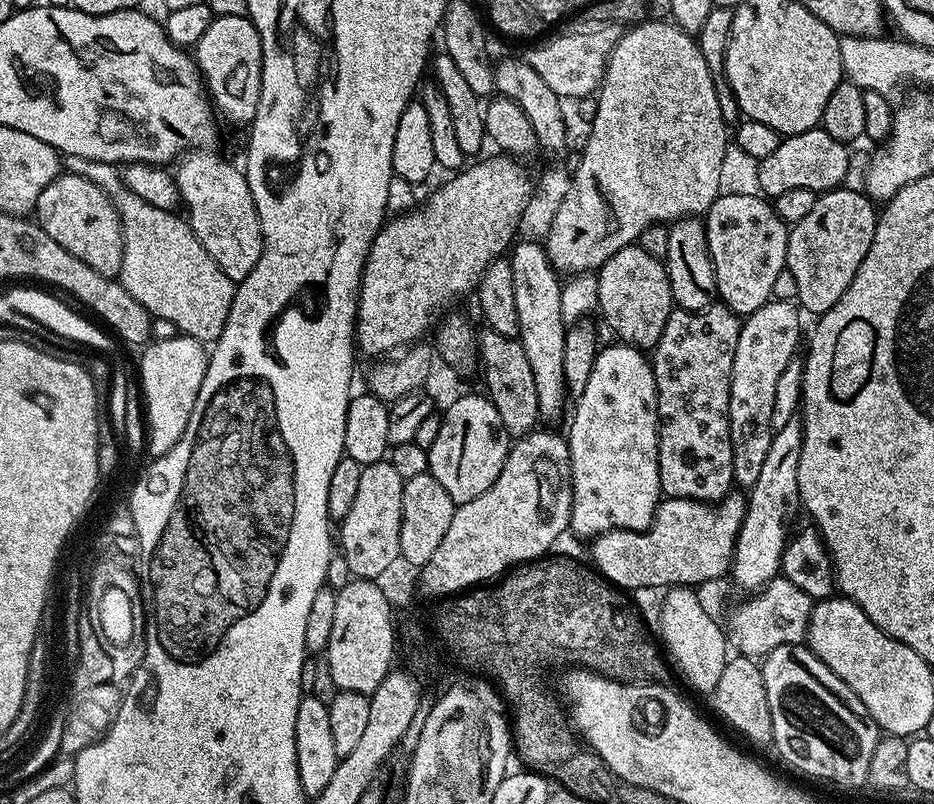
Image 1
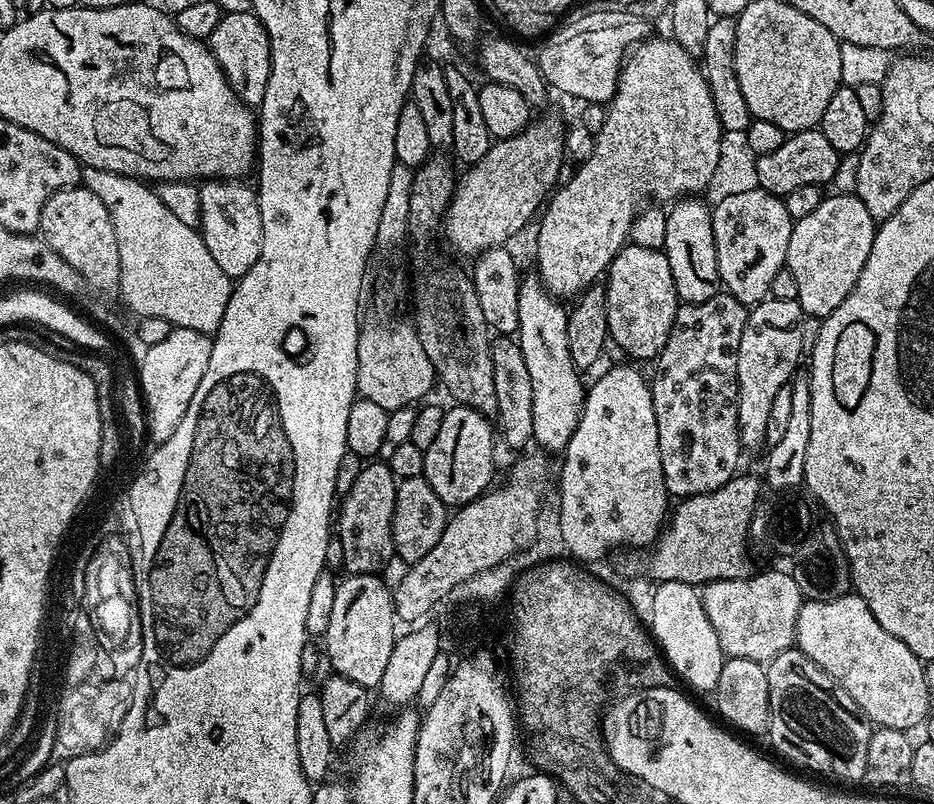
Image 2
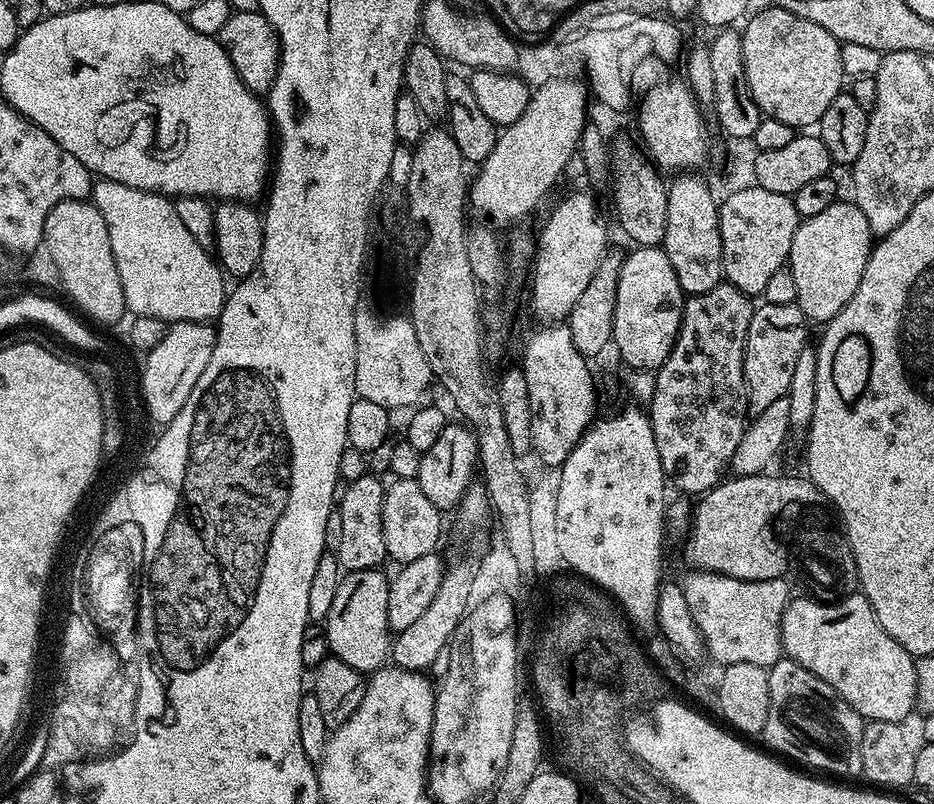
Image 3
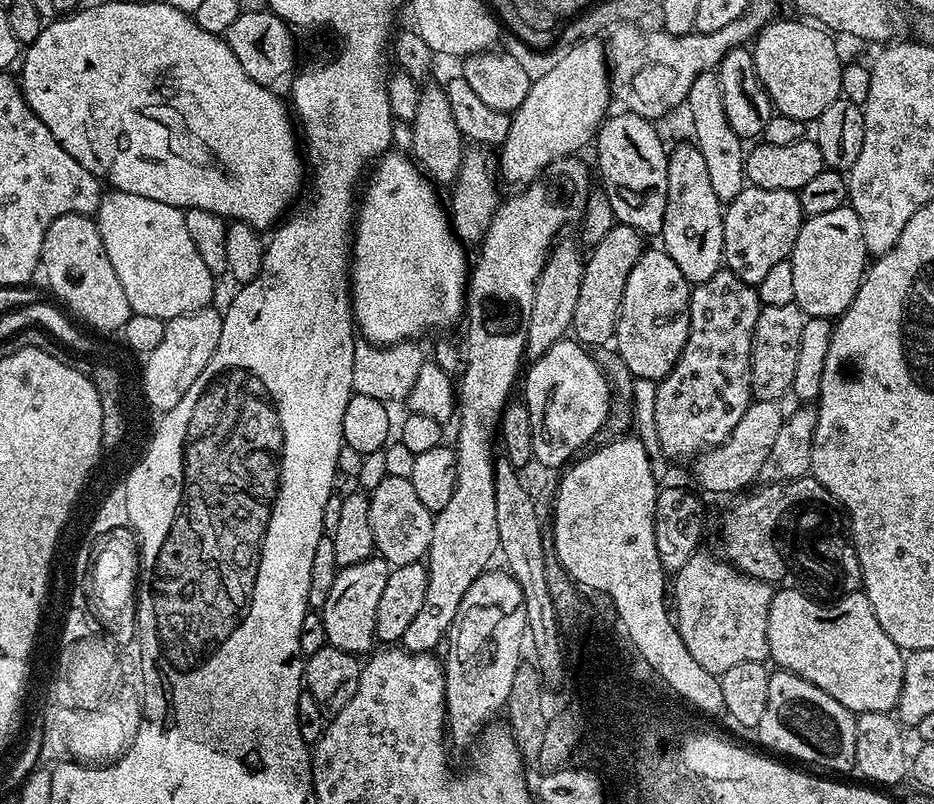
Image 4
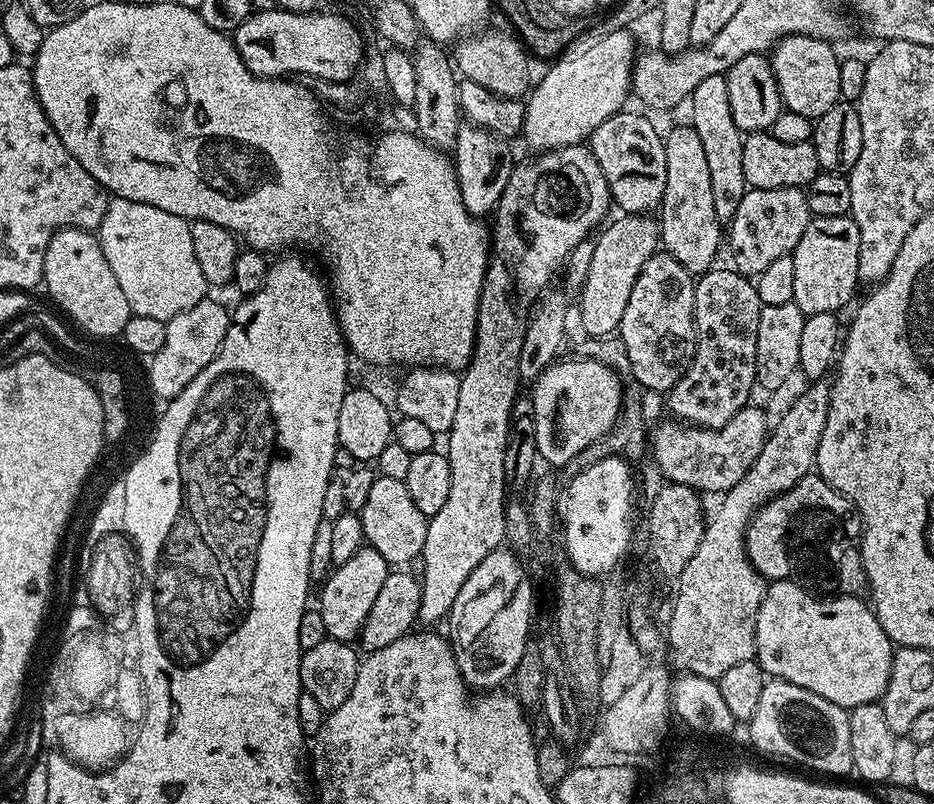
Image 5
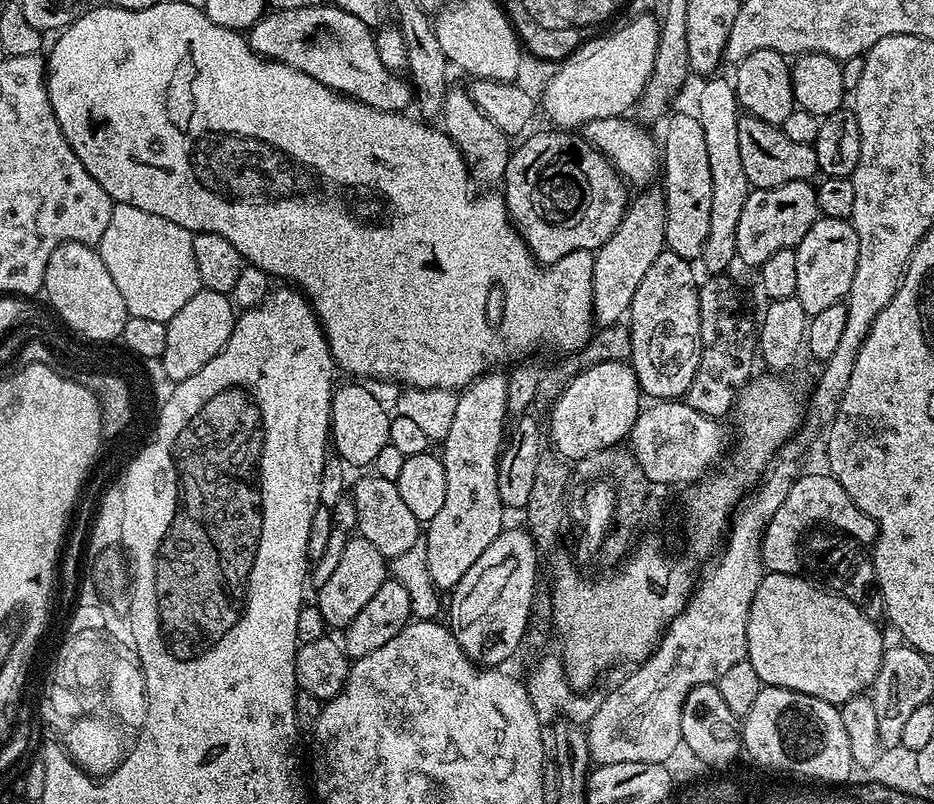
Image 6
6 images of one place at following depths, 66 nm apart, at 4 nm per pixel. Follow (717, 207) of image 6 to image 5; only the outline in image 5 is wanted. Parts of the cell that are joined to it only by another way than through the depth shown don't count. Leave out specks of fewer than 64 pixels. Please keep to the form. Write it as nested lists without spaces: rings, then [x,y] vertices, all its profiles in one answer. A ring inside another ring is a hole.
[[[727,75],[711,76],[698,82],[690,97],[692,117],[690,123],[698,130],[698,139],[706,149],[706,163],[710,165],[710,187],[714,193],[714,214],[722,222],[731,221],[738,202],[742,202],[749,186],[746,174],[742,174],[742,146],[744,136],[738,126],[734,126],[734,114],[730,114],[730,90],[726,90]]]

